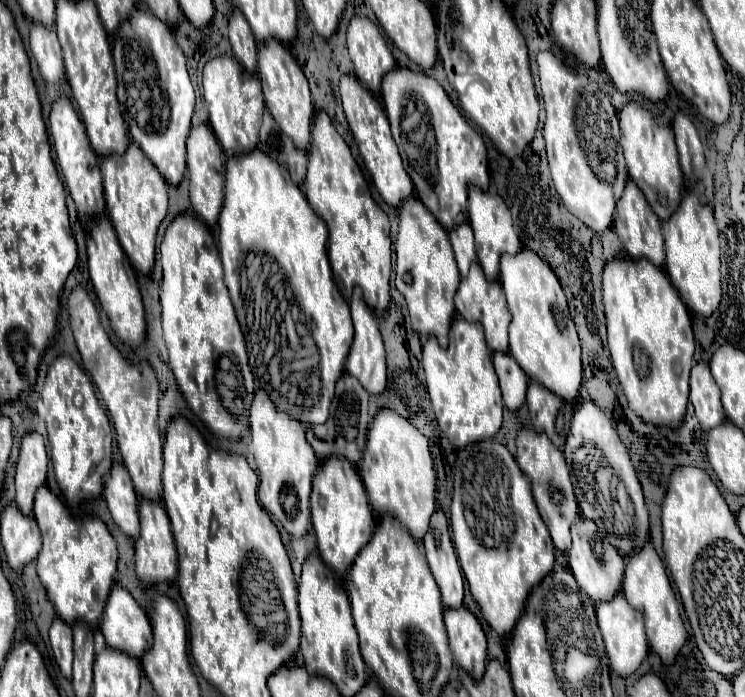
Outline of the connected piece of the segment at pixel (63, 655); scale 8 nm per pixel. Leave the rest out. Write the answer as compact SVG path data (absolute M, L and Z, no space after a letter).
M56 618L50 628L50 644L54 650L54 658L66 678L72 674L72 628Z

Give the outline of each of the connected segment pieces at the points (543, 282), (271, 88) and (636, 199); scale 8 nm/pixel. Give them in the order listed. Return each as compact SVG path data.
M520 250L518 254L502 254L500 258L500 284L506 294L508 310L512 314L510 320L510 354L516 358L516 362L522 366L522 370L528 374L530 380L540 382L546 386L550 392L564 400L574 400L580 392L580 380L582 380L582 362L580 362L580 344L578 344L578 334L574 328L574 322L568 312L566 296L564 290L548 266L538 254L532 250Z
M266 42L258 50L258 78L262 80L264 100L270 114L280 124L284 134L294 140L296 148L306 150L310 144L310 122L314 114L312 96L310 96L308 80L302 68L298 66L296 58L290 54L290 50L282 42Z
M634 180L626 182L624 194L616 202L616 214L614 214L614 226L612 228L620 236L628 256L648 258L656 266L664 264L664 238L662 238L662 230L660 230L660 220L654 214L654 210L650 210L650 204L646 202L642 190L638 190L638 186L634 186Z

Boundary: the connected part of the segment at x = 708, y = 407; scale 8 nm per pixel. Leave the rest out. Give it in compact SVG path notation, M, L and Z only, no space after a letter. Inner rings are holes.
M698 362L692 368L690 402L694 404L696 418L704 432L712 430L714 426L720 426L726 420L722 402L720 402L720 394L718 394L718 384L714 382L710 374L708 362Z

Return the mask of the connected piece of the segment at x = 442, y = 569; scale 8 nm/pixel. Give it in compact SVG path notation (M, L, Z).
M442 508L430 520L430 530L424 536L424 550L430 564L430 570L440 586L442 602L446 608L462 606L464 598L464 576L458 566L458 558L454 552L450 524Z

